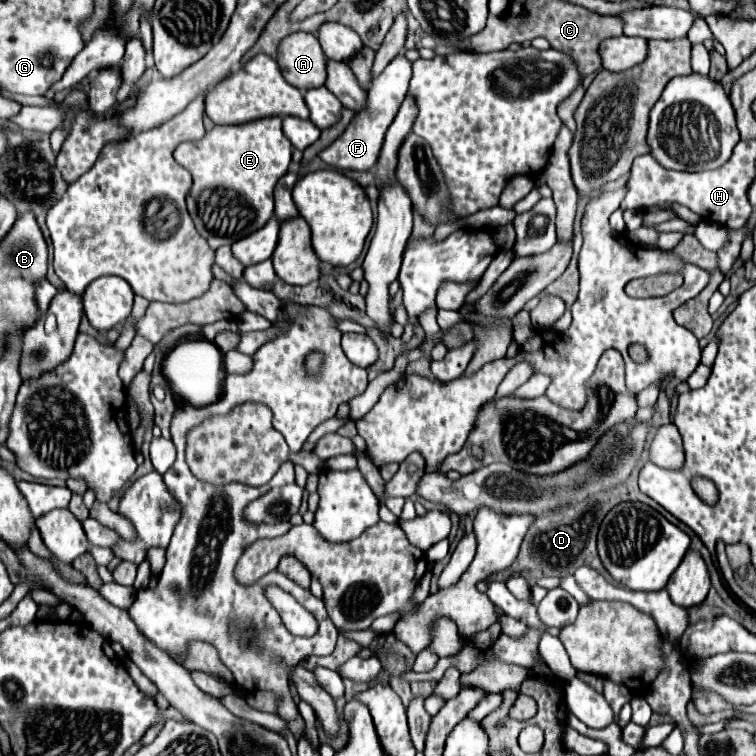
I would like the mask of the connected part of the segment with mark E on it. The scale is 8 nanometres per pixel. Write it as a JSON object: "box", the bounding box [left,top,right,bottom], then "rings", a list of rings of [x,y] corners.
{"box":[174,116,292,250],"rings":[[[278,116],[258,118],[236,126],[214,126],[200,140],[182,142],[176,146],[174,160],[192,174],[192,190],[186,196],[188,212],[196,224],[196,230],[200,232],[202,238],[206,238],[210,248],[216,250],[218,246],[232,244],[242,236],[246,236],[248,232],[262,228],[270,220],[270,216],[274,214],[272,190],[274,184],[280,180],[280,176],[286,174],[290,158],[292,158],[292,144],[288,138],[282,136],[282,118]]]}

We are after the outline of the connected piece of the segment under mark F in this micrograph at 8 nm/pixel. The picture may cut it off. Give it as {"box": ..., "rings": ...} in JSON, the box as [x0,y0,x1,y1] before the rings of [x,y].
{"box":[318,54,412,170],"rings":[[[398,54],[388,66],[386,70],[372,80],[370,90],[368,90],[368,104],[362,112],[358,112],[354,116],[354,120],[348,124],[348,128],[328,146],[324,148],[318,156],[322,158],[322,162],[326,162],[328,166],[334,166],[338,170],[370,170],[376,166],[382,142],[384,142],[384,134],[388,130],[388,126],[393,122],[406,92],[408,92],[408,82],[412,76],[412,62],[406,60],[402,54]]]}

